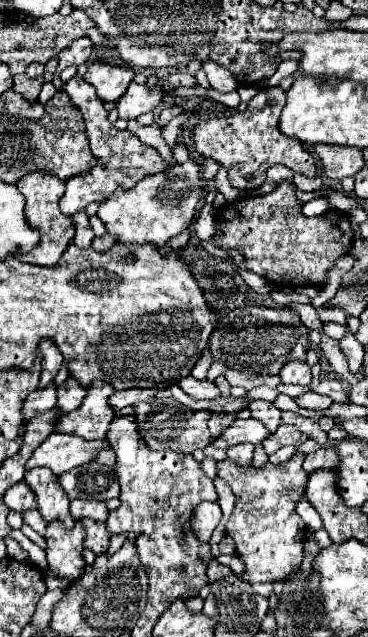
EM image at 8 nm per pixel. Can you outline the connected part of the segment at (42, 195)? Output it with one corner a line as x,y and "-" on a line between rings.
28,173
24,175
18,183
16,183
18,191
26,195
26,209
24,215
30,223
30,227
34,227
40,233
40,243
30,251
30,253
16,253
16,259
24,261
24,263
34,263
34,265
44,265
44,267
52,267
58,263
60,255
66,251
66,247
70,245
72,237
74,237
74,227
72,227
72,219
68,215
62,215
58,209
58,199
64,193
64,181
50,177
48,173

